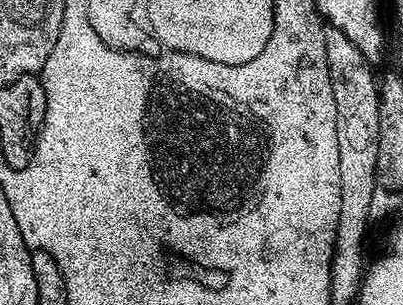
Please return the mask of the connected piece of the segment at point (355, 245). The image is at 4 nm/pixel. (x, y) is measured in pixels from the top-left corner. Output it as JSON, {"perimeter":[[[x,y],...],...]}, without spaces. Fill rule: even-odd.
{"perimeter":[[[328,26],[323,35],[326,62],[329,63],[330,83],[337,106],[337,151],[339,192],[338,225],[335,228],[335,248],[365,251],[365,231],[369,225],[369,205],[378,169],[379,85],[367,59],[357,51],[348,36],[339,28]]]}

